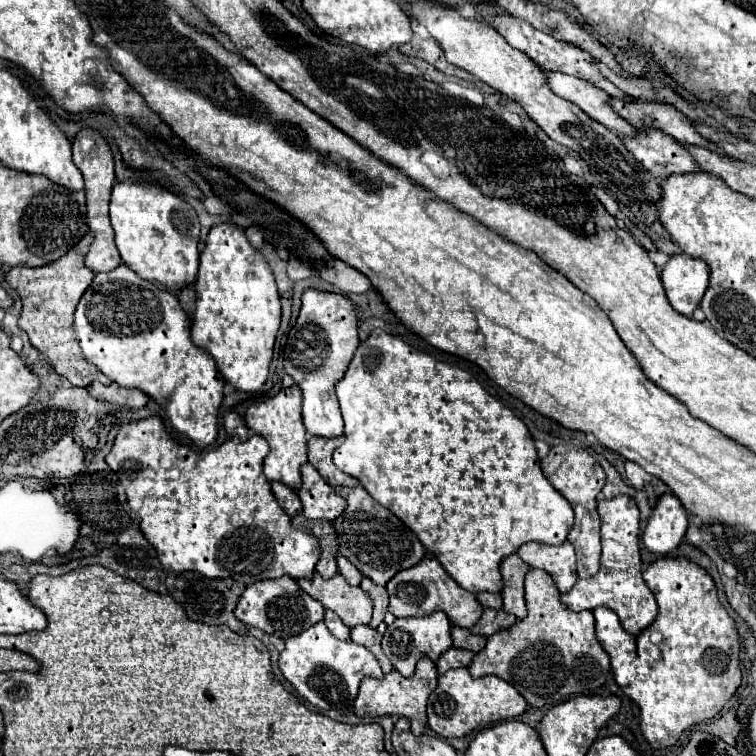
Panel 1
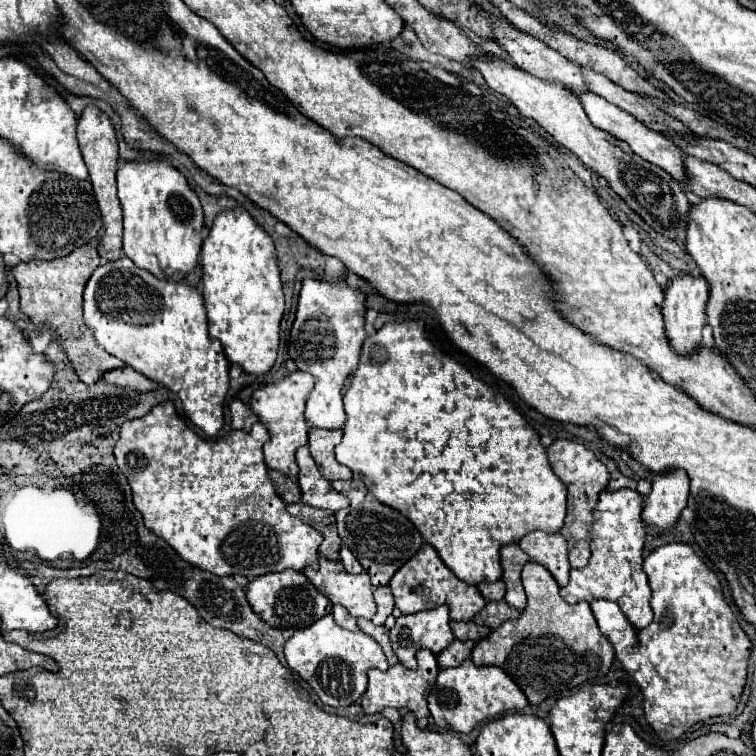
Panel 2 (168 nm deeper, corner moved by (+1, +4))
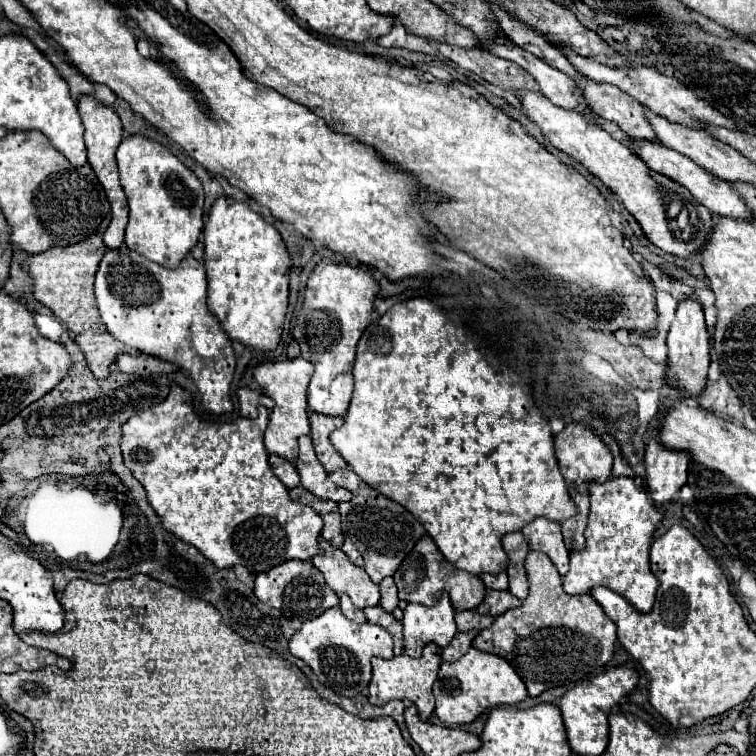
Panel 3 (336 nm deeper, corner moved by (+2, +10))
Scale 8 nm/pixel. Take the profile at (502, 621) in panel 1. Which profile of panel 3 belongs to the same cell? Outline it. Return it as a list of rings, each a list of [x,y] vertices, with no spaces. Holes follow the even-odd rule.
[[[487,591],[483,603],[477,607],[477,613],[497,617],[519,605],[521,605],[521,601],[515,595],[511,595],[509,591]]]

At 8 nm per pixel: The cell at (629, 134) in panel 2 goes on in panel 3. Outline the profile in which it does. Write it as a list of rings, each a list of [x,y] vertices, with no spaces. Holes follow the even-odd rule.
[[[629,137],[629,141],[635,145],[639,159],[645,161],[645,163],[649,165],[649,169],[653,169],[653,171],[657,171],[657,173],[665,173],[665,175],[669,175],[673,181],[677,181],[677,183],[681,183],[683,187],[687,187],[689,193],[691,193],[701,205],[705,205],[713,215],[727,215],[727,217],[733,217],[733,219],[753,219],[753,213],[745,207],[745,203],[741,201],[739,193],[733,191],[733,187],[731,187],[727,181],[723,181],[723,179],[711,175],[707,169],[699,167],[699,165],[697,165],[695,161],[691,161],[689,157],[677,153],[675,149],[665,147],[661,141],[641,141],[641,139],[637,139],[637,137]]]

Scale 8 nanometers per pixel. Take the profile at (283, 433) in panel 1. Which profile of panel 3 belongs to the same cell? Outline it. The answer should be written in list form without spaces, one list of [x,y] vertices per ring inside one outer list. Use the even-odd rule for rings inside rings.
[[[303,357],[285,359],[285,361],[271,361],[261,363],[253,371],[255,381],[259,383],[259,391],[275,401],[271,411],[271,419],[265,431],[265,449],[273,455],[279,455],[291,463],[297,461],[297,439],[301,435],[309,435],[309,421],[307,421],[307,385],[313,375],[313,365]]]

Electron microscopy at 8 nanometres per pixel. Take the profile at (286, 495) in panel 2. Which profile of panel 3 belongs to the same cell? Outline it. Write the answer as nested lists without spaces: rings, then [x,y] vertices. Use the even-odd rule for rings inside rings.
[[[269,455],[269,465],[273,467],[275,477],[277,477],[287,489],[293,489],[293,487],[299,485],[299,473],[297,473],[295,465],[291,465],[289,461],[285,461],[283,457],[277,457],[277,455]]]

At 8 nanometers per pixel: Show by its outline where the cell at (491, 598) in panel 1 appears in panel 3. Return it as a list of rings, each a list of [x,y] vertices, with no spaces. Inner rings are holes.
[[[483,573],[481,575],[481,581],[485,583],[487,589],[507,589],[507,573],[497,573],[497,575],[491,575],[491,573]]]

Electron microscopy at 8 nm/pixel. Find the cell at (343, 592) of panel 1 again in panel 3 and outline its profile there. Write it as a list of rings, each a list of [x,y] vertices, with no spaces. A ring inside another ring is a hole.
[[[321,541],[321,553],[311,563],[321,571],[333,591],[349,595],[355,607],[363,609],[379,603],[379,585],[369,579],[363,567],[353,565],[341,549],[333,549],[327,541]]]

